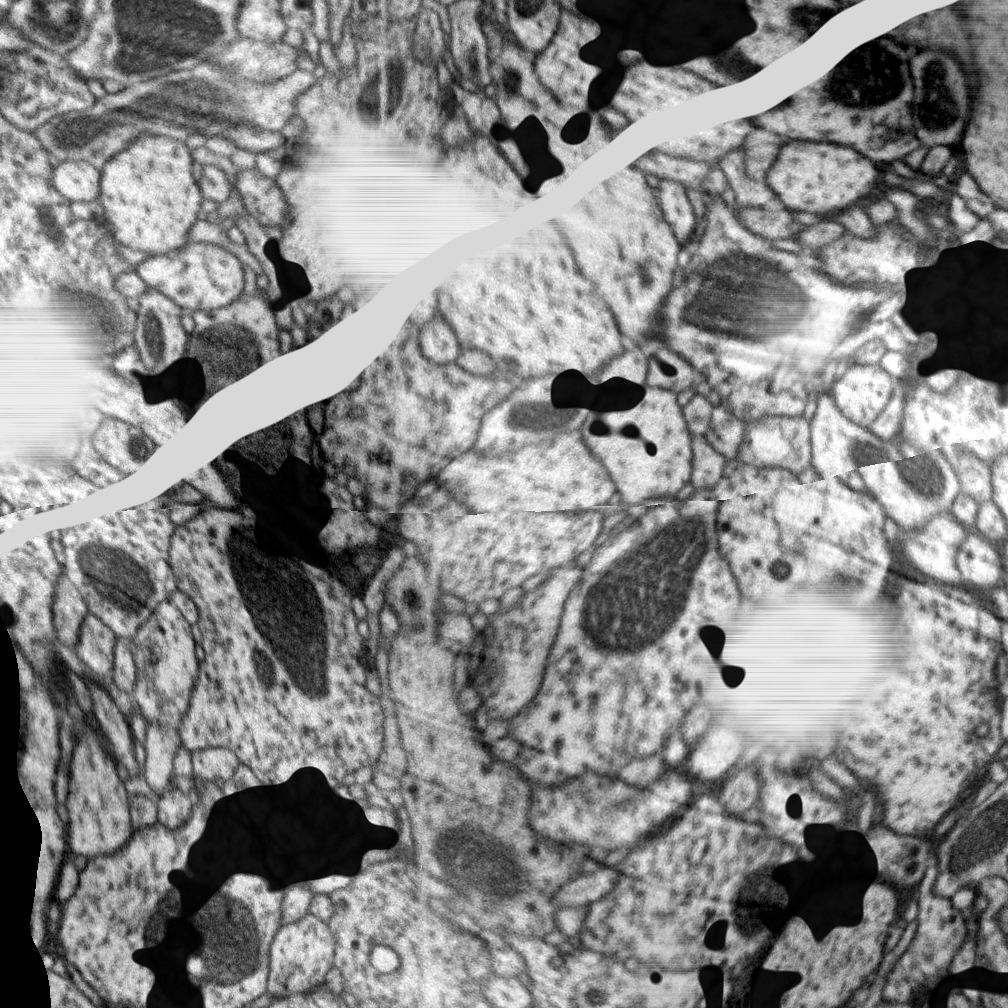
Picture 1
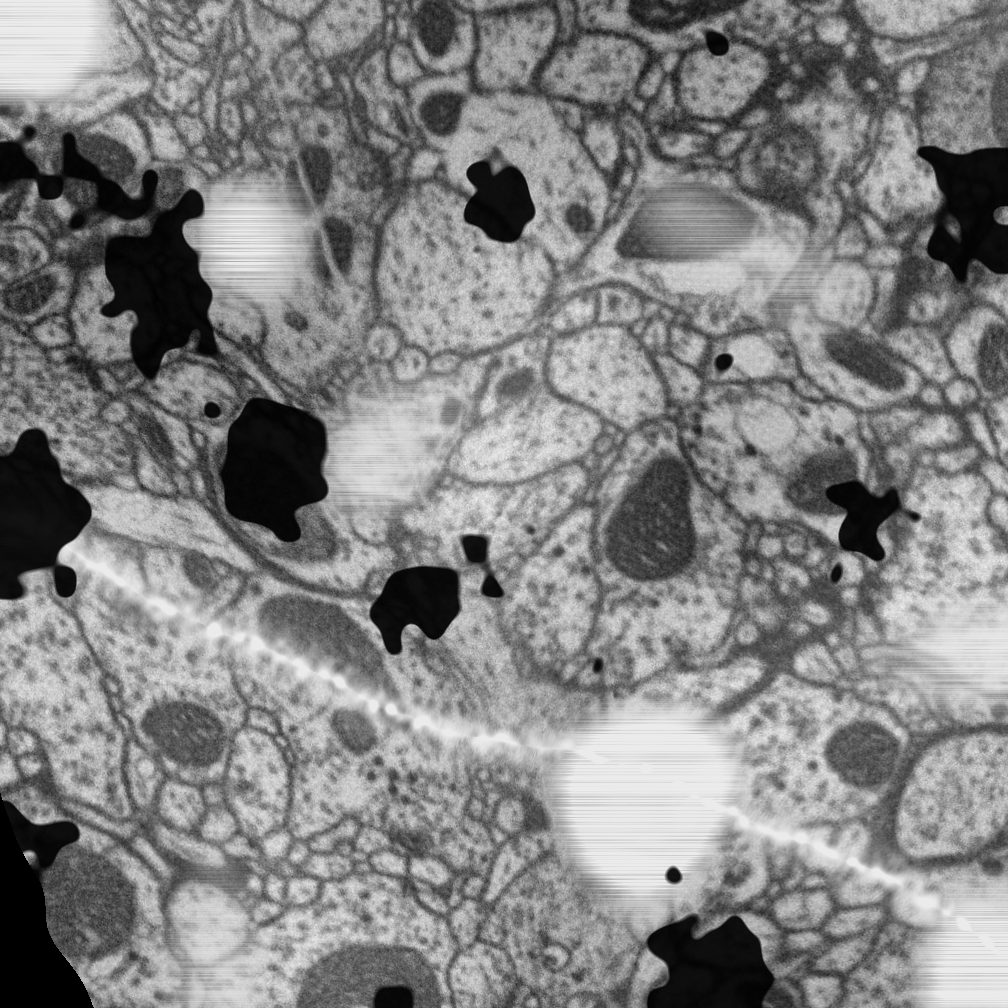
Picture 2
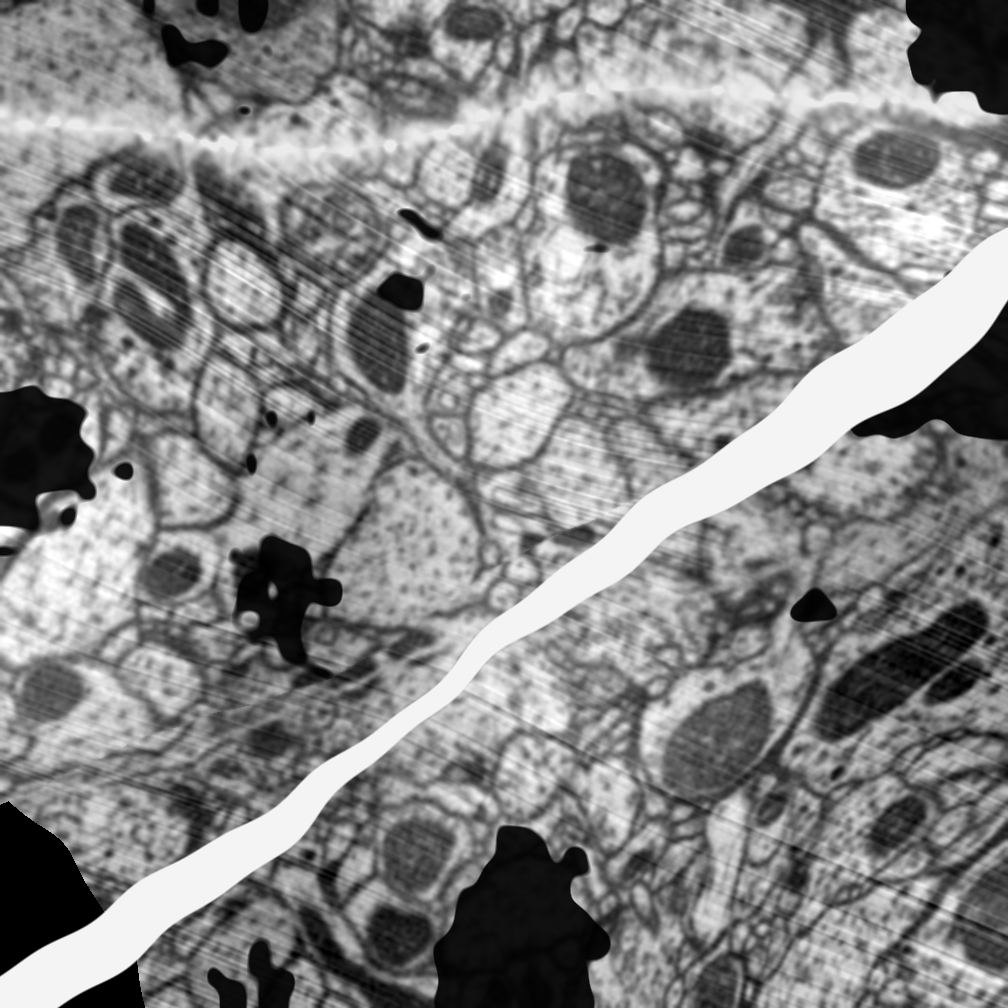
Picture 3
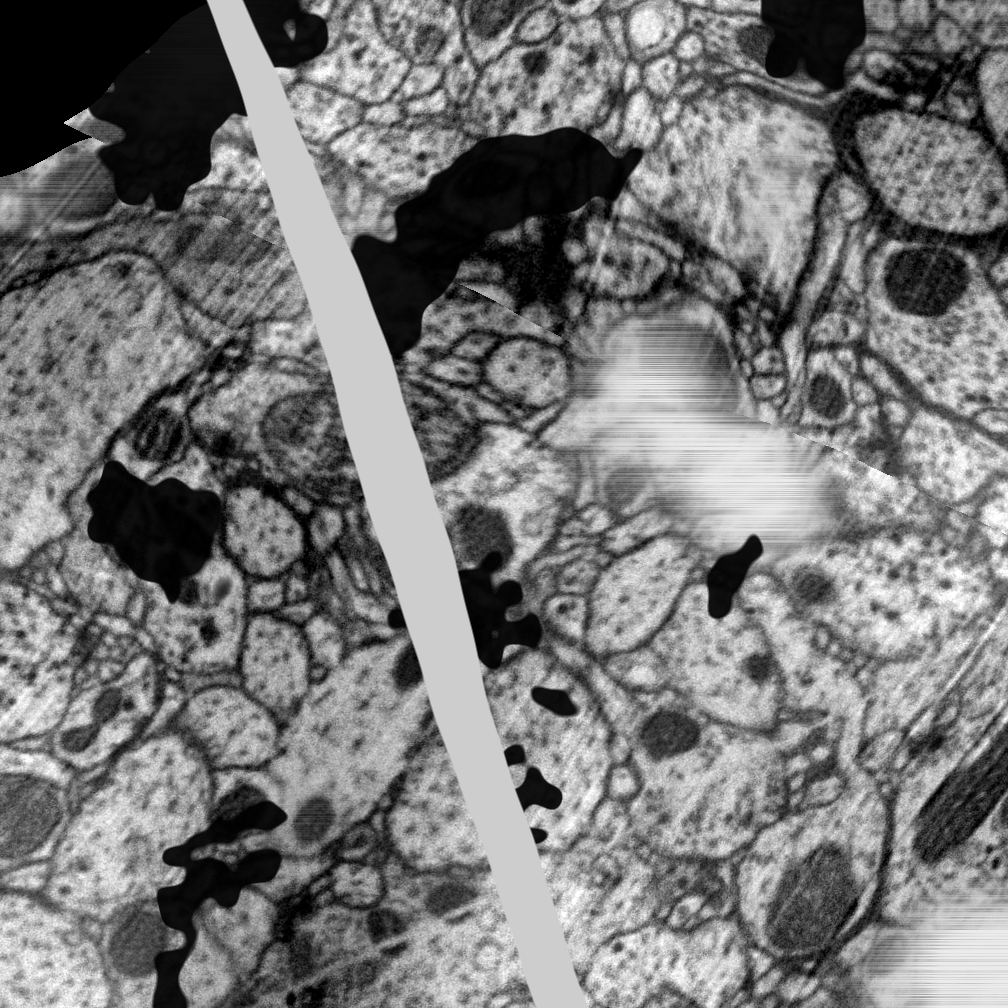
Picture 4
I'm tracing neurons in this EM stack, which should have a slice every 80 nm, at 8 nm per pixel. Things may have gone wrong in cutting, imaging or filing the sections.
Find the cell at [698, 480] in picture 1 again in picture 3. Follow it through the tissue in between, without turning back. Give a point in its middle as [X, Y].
[517, 348]

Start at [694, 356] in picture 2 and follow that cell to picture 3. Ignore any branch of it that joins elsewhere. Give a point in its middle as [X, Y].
[482, 335]

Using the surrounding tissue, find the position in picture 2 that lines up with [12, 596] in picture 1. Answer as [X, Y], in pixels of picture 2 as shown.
[89, 794]

